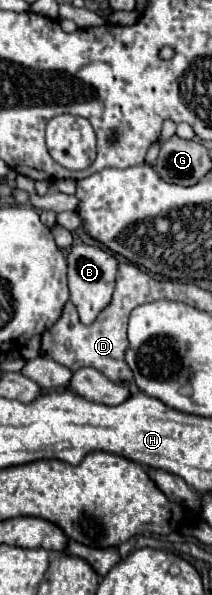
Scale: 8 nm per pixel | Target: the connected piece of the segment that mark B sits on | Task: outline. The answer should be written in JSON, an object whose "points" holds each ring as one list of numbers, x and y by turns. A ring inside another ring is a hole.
{"points":[[76,244,68,252,68,290,70,290,70,300,78,310,80,322,82,324,92,324,104,304,112,300,112,288,114,288,114,278,116,278,116,268,118,262,114,260,112,252,102,250,98,246,86,246,86,244]]}

